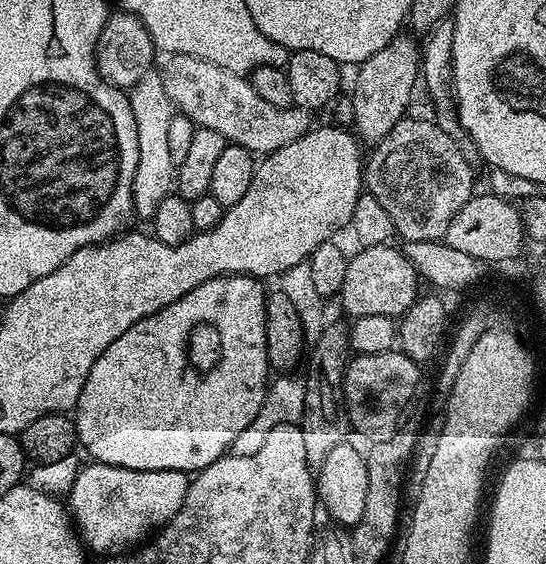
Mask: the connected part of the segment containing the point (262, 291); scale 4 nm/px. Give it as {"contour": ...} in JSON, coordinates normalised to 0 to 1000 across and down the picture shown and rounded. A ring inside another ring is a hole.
{"contour":[[[408,486],[403,493],[390,493],[330,525],[315,539],[293,546],[278,560],[242,574],[227,596],[205,603],[198,617],[168,645],[168,660],[161,660],[161,674],[154,674],[154,688],[147,695],[147,709],[134,729],[136,757],[143,762],[143,780],[148,796],[158,796],[174,819],[189,819],[200,826],[225,826],[236,833],[339,833],[361,837],[381,830],[397,812],[408,810],[419,800],[421,789],[469,745],[469,730],[484,716],[491,668],[496,661],[495,642],[487,637],[487,605],[484,603],[484,546],[487,544],[489,509],[474,495],[456,486]]]}

